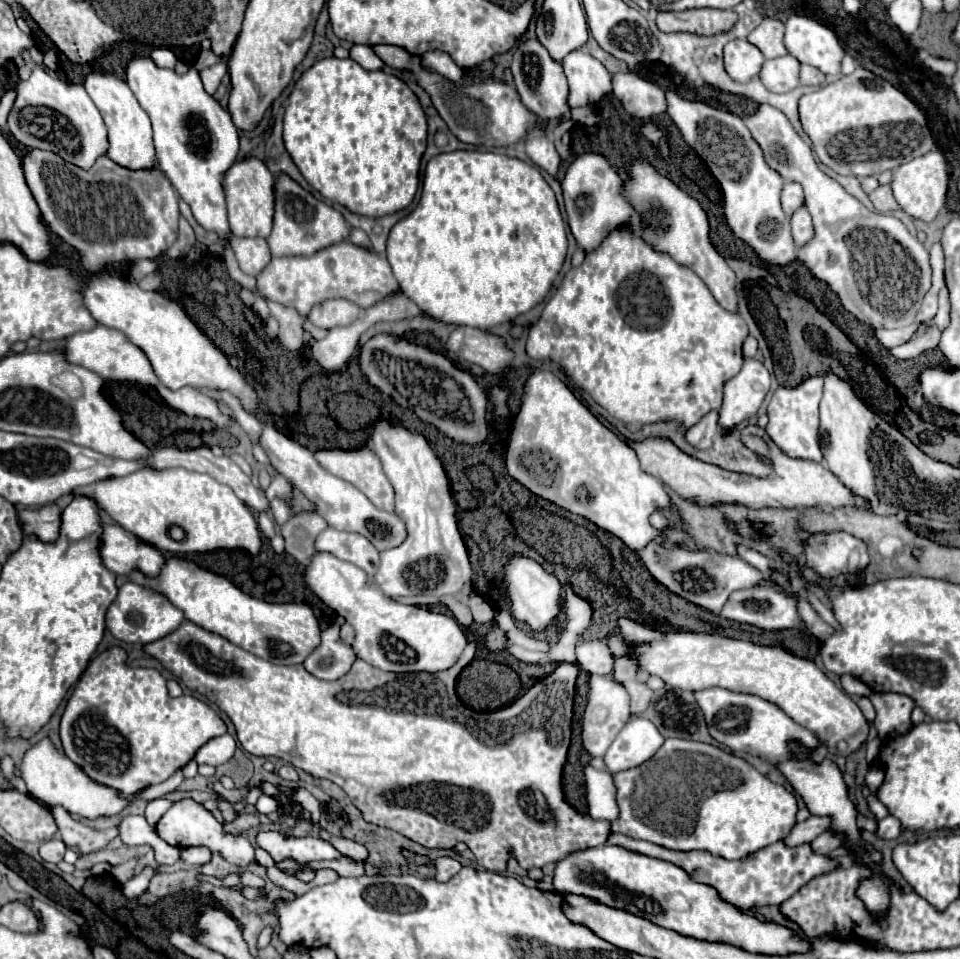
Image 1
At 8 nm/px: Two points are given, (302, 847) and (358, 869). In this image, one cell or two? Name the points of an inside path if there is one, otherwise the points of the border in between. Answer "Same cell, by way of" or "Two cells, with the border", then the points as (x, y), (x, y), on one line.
Two cells, with the border (307, 867), (307, 865), (312, 862), (324, 860), (339, 860), (340, 858), (345, 857)

